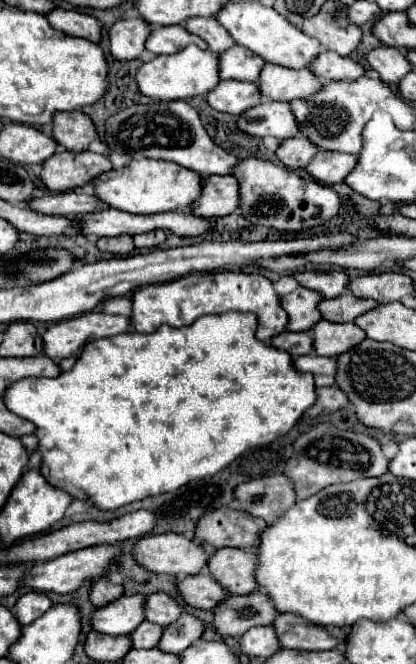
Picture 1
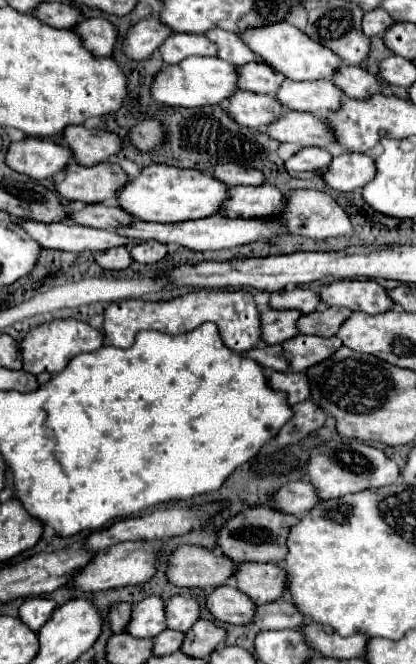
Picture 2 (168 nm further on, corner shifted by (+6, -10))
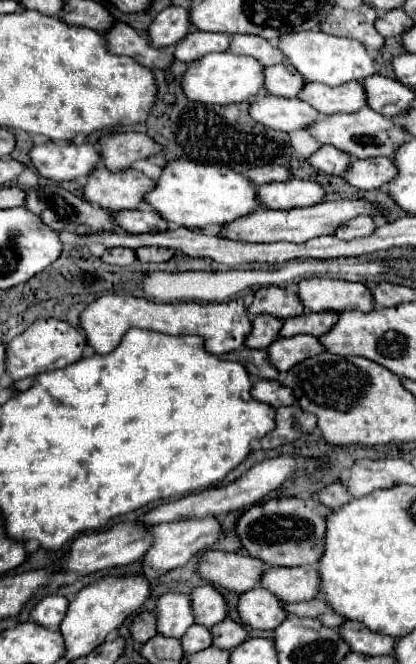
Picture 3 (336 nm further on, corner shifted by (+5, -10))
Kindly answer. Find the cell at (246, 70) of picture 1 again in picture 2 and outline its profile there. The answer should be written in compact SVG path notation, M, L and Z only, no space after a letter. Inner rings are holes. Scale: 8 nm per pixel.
M246 63L244 67L238 67L240 79L238 79L238 89L246 89L252 93L264 93L264 95L274 95L280 83L284 81L284 75L278 71L272 71L266 63Z

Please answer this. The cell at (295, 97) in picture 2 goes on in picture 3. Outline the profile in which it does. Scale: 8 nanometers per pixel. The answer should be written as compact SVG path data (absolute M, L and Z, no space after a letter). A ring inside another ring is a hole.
M349 81L339 87L329 87L321 83L305 83L299 99L307 101L319 113L335 115L335 113L353 113L367 105L365 87L359 81Z

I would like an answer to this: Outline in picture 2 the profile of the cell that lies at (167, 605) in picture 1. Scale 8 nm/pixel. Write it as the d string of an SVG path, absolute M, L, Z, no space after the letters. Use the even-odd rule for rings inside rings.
M172 597L166 601L166 623L168 629L174 631L188 631L194 621L198 619L198 603L194 599L186 599L186 597Z

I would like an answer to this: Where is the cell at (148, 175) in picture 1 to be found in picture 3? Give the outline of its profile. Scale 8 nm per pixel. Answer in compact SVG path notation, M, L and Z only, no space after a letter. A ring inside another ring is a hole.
M193 161L167 163L157 187L147 193L145 201L171 225L179 227L209 227L227 225L259 209L257 185L245 175L217 165L199 165Z

